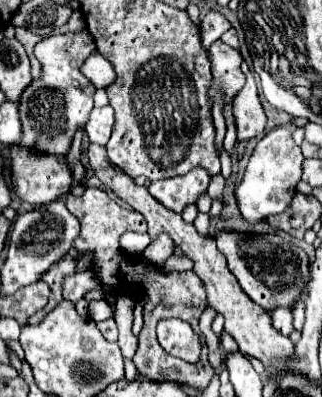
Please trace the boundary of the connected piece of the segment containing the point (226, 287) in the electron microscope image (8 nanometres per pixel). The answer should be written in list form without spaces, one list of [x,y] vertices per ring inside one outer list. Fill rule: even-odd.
[[[91,144],[89,150],[87,150],[87,158],[89,158],[89,164],[95,172],[95,176],[117,196],[121,198],[123,202],[127,202],[131,208],[135,208],[139,214],[145,216],[147,224],[149,224],[149,236],[151,240],[155,240],[159,234],[169,234],[171,240],[175,242],[175,248],[193,260],[193,270],[197,276],[201,276],[201,282],[205,286],[205,294],[207,294],[207,308],[213,308],[217,314],[221,314],[225,318],[225,332],[231,334],[239,346],[239,352],[243,354],[251,354],[255,358],[259,358],[265,366],[269,366],[273,360],[281,360],[285,356],[291,356],[293,354],[293,342],[279,334],[273,324],[271,324],[271,314],[253,304],[251,298],[239,288],[239,282],[235,280],[235,276],[229,272],[227,268],[227,262],[225,262],[225,256],[217,250],[217,244],[211,236],[203,236],[195,230],[193,224],[187,224],[181,214],[165,208],[163,204],[159,204],[149,192],[145,186],[137,186],[127,174],[123,174],[123,170],[119,170],[117,166],[113,166],[109,160],[107,160],[107,152],[105,152],[105,146],[99,146],[99,144]]]

